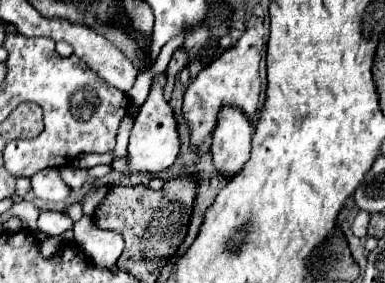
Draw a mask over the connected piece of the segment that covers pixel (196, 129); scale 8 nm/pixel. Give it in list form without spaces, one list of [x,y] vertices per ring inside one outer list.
[[[251,18],[247,24],[247,30],[243,32],[243,36],[239,38],[239,42],[231,48],[227,48],[219,58],[215,58],[209,66],[205,66],[189,84],[185,98],[183,98],[183,118],[185,124],[189,128],[189,138],[191,138],[191,152],[197,152],[215,132],[217,128],[217,120],[219,120],[219,112],[229,106],[229,108],[239,108],[249,122],[253,122],[253,118],[259,112],[259,62],[261,62],[261,46],[263,46],[263,24],[257,18]]]

